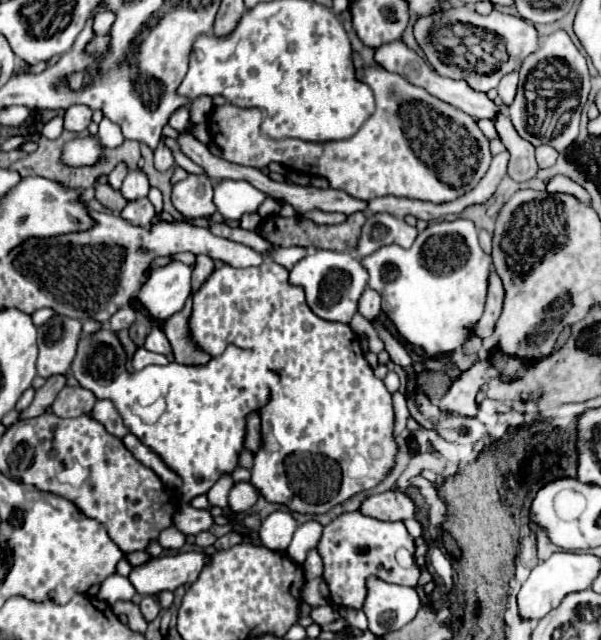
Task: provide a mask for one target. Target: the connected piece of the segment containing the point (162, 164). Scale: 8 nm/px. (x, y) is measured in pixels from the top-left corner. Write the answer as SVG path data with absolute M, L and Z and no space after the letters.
M162 142L158 144L158 148L154 150L154 166L158 170L168 170L174 166L174 156L172 156L172 150L166 148Z

